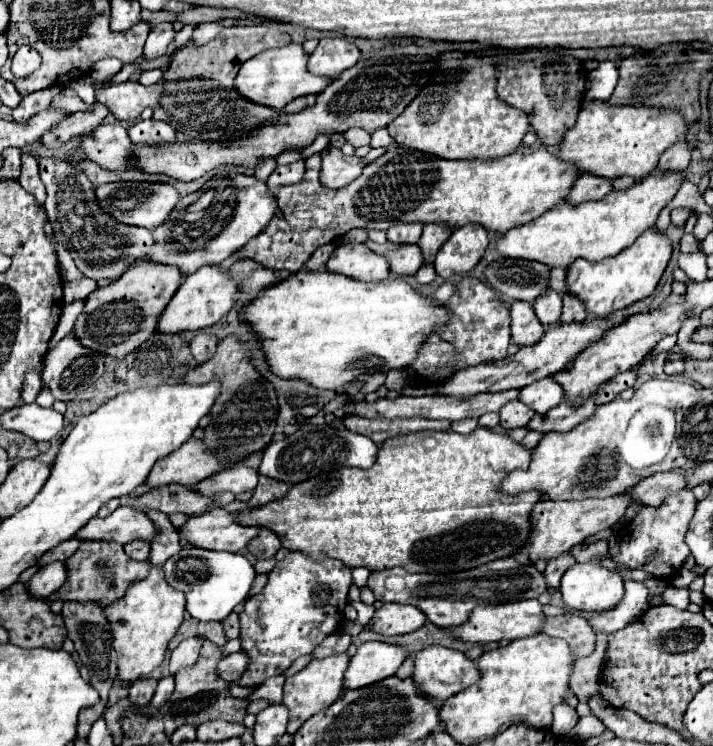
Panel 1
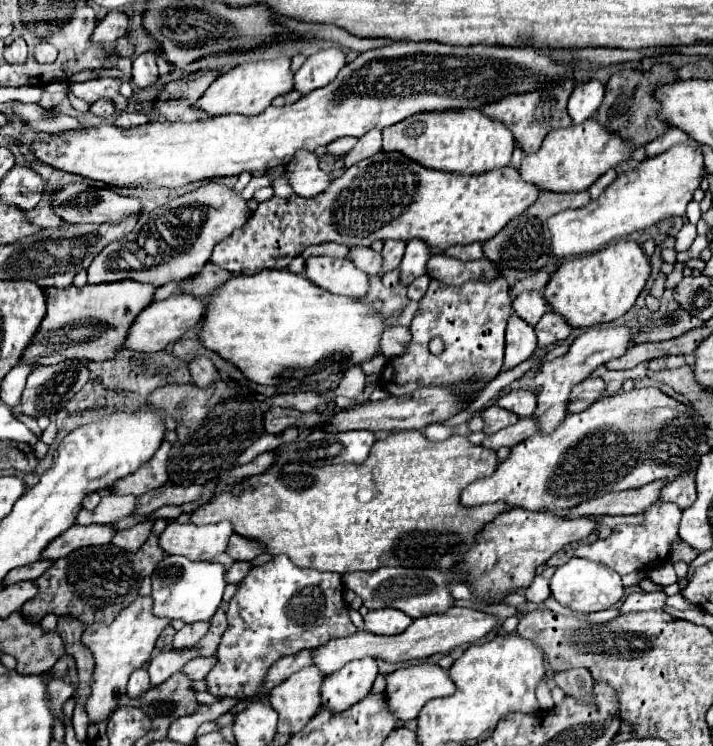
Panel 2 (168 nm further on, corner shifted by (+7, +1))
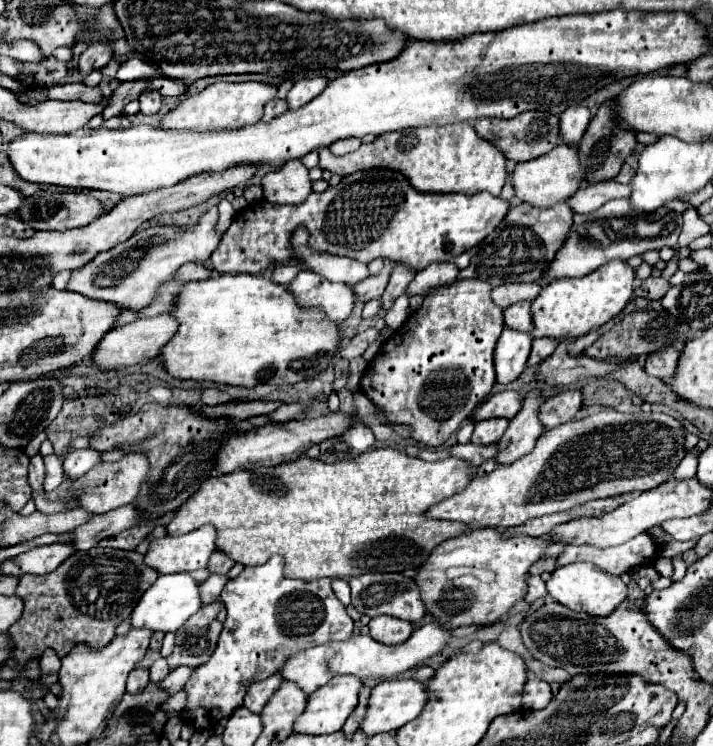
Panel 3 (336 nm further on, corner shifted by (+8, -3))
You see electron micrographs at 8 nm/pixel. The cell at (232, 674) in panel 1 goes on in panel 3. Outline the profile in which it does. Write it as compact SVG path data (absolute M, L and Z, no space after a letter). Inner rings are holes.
M178 667L178 669L174 669L166 679L164 679L164 683L158 683L158 685L162 685L162 687L166 687L168 691L172 691L172 695L174 693L178 693L182 687L184 687L184 683L188 681L188 677L192 675L192 667Z

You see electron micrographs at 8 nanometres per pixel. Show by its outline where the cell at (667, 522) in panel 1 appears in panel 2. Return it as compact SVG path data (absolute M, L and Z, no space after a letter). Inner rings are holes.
M663 503L653 505L645 511L645 525L619 525L613 527L613 533L607 539L597 539L589 545L579 545L575 549L575 557L585 557L597 563L603 563L617 571L619 575L631 573L631 571L643 571L657 567L669 559L671 543L677 539L677 527L681 519L681 509L675 503Z

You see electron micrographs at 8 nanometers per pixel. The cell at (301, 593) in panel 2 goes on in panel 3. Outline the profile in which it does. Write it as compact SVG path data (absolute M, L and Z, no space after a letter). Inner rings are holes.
M280 555L270 557L264 565L246 567L236 579L226 583L220 599L226 605L228 617L218 647L208 663L196 667L190 681L184 685L188 691L186 709L190 711L196 729L212 727L208 723L214 723L238 709L248 687L254 681L278 673L292 655L326 641L352 637L354 621L334 595L330 583L332 579L288 579L284 575L284 557Z

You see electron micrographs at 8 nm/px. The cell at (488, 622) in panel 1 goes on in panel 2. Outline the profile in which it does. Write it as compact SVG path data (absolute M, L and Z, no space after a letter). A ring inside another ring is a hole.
M451 607L449 611L441 615L427 615L421 619L415 619L409 629L403 635L393 635L393 637L381 637L373 635L367 631L357 631L349 637L341 639L331 639L319 647L313 649L313 665L323 673L331 675L339 671L343 665L355 659L381 659L387 663L403 663L403 661L413 661L413 659L427 659L435 653L447 653L453 647L465 645L465 643L475 643L481 637L485 637L493 627L497 627L501 621L497 617L491 617L483 611L475 609L465 609L465 607Z

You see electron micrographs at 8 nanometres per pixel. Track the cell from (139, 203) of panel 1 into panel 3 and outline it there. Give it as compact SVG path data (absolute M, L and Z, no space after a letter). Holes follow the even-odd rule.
M38 191L32 197L24 201L24 207L20 207L18 217L22 217L32 229L36 231L64 231L74 227L84 227L92 223L92 219L102 217L110 207L102 201L90 197L88 193L60 193L60 191Z

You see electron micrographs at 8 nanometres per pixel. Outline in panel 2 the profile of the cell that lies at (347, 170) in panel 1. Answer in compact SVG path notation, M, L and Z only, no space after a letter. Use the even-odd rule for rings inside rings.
M297 151L285 171L289 185L301 197L315 197L331 183L331 173L323 171L319 167L319 159L309 151Z

